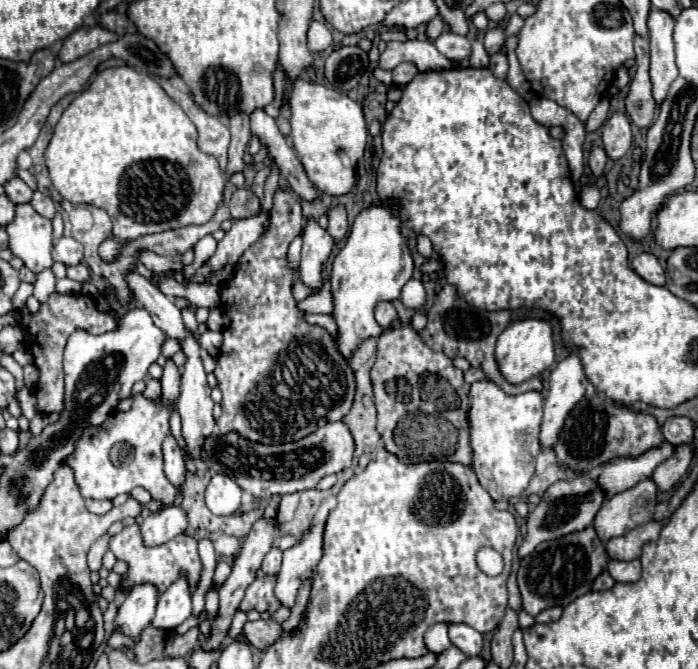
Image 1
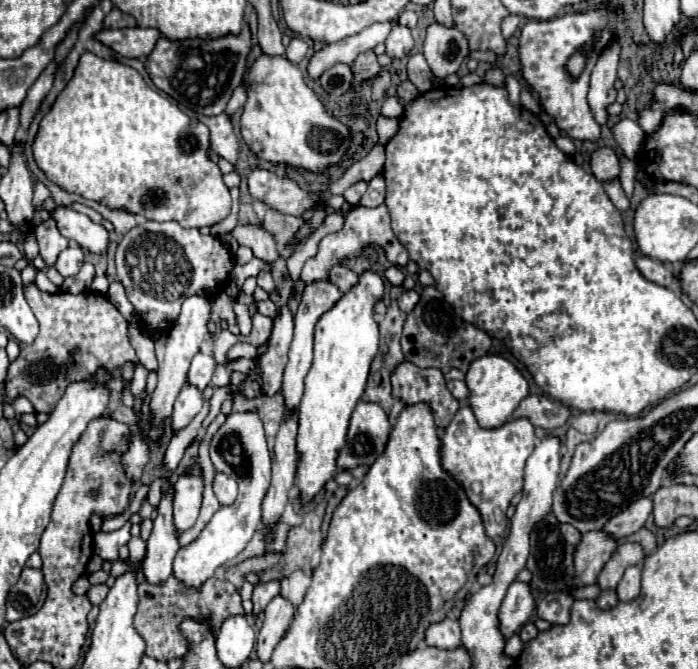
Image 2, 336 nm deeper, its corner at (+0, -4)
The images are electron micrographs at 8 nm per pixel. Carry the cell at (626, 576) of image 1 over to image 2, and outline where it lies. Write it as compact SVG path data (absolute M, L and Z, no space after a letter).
M630 566L626 568L622 580L618 582L616 586L616 594L622 602L628 602L628 600L634 600L638 594L640 594L640 566Z

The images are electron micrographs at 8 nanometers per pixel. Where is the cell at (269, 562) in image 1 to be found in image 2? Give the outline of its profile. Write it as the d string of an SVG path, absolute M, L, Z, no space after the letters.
M268 580L268 582L258 582L254 586L254 594L252 594L252 602L254 602L254 614L262 612L266 608L266 604L280 594L280 582L278 580Z

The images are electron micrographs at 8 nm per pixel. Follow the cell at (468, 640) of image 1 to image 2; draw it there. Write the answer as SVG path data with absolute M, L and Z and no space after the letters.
M444 618L438 624L432 624L432 628L428 628L426 644L434 646L434 648L442 648L442 650L460 648L462 646L460 624L456 620L450 620L450 618Z

